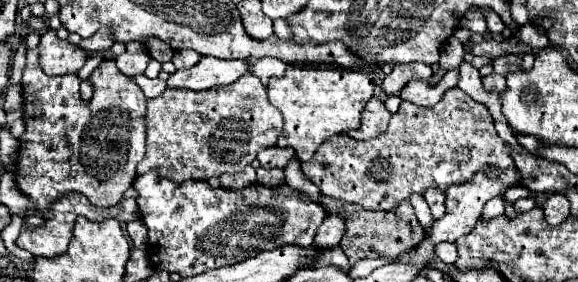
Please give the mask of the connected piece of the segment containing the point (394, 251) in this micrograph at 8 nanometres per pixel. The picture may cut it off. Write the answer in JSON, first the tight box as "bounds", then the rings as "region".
{"bounds":[321,196,425,266],"region":[[[321,196],[321,202],[327,206],[329,212],[335,212],[345,218],[347,228],[339,246],[349,258],[351,266],[355,266],[359,260],[365,260],[365,258],[395,258],[397,254],[401,254],[411,246],[417,246],[425,238],[425,230],[419,224],[409,202],[401,202],[391,212],[369,212],[369,210],[363,210],[359,204],[345,204],[325,196]]]}

